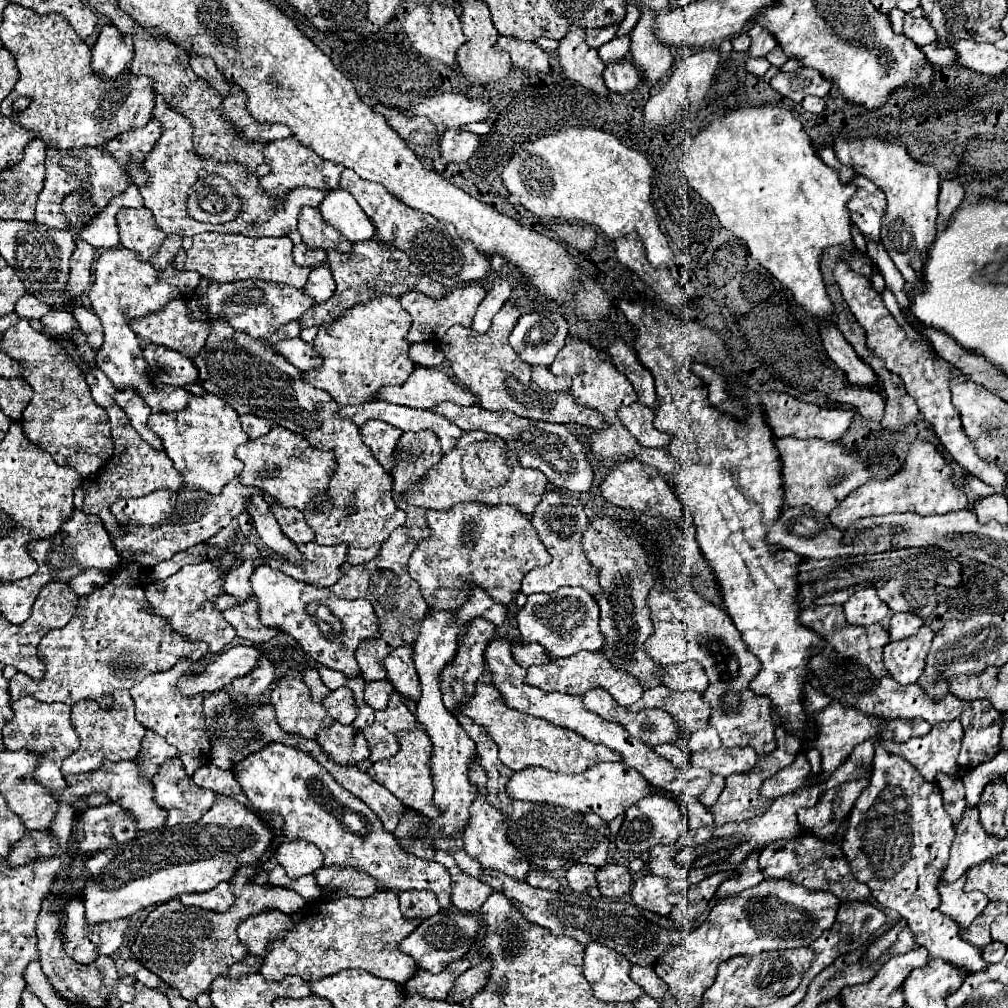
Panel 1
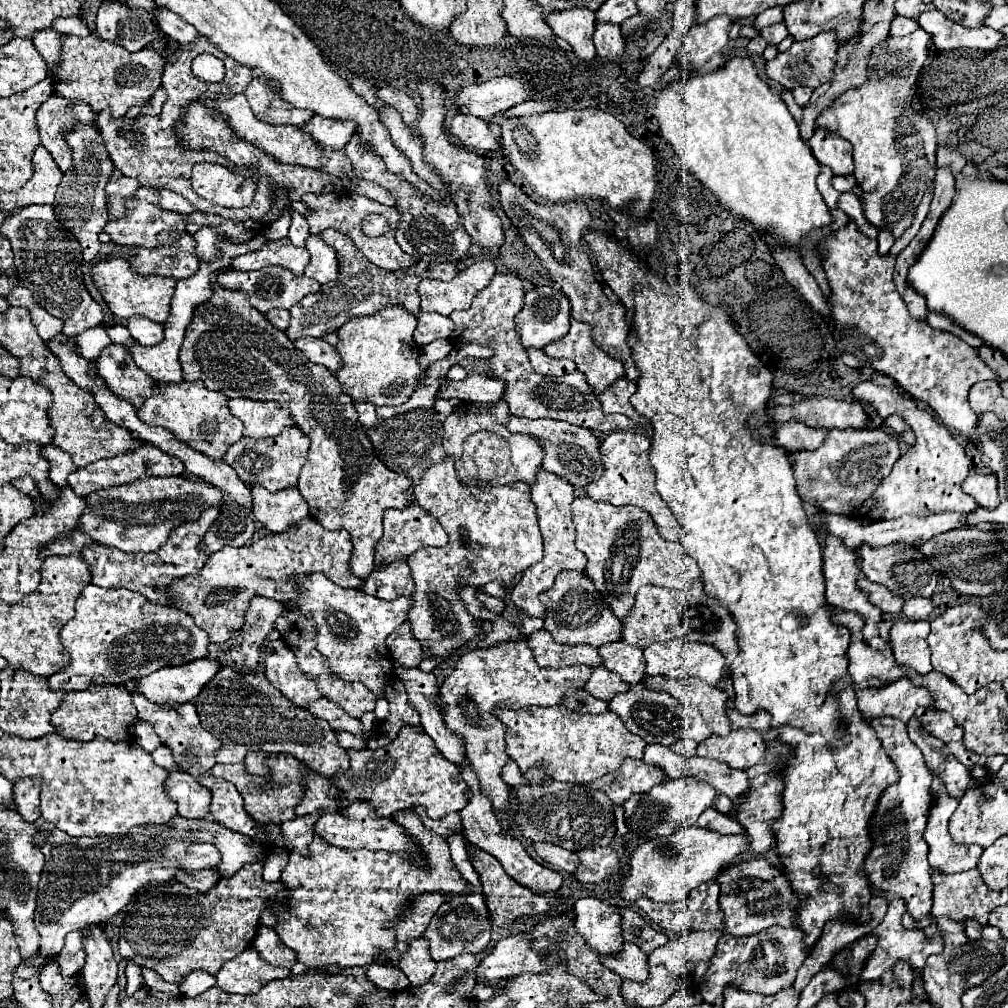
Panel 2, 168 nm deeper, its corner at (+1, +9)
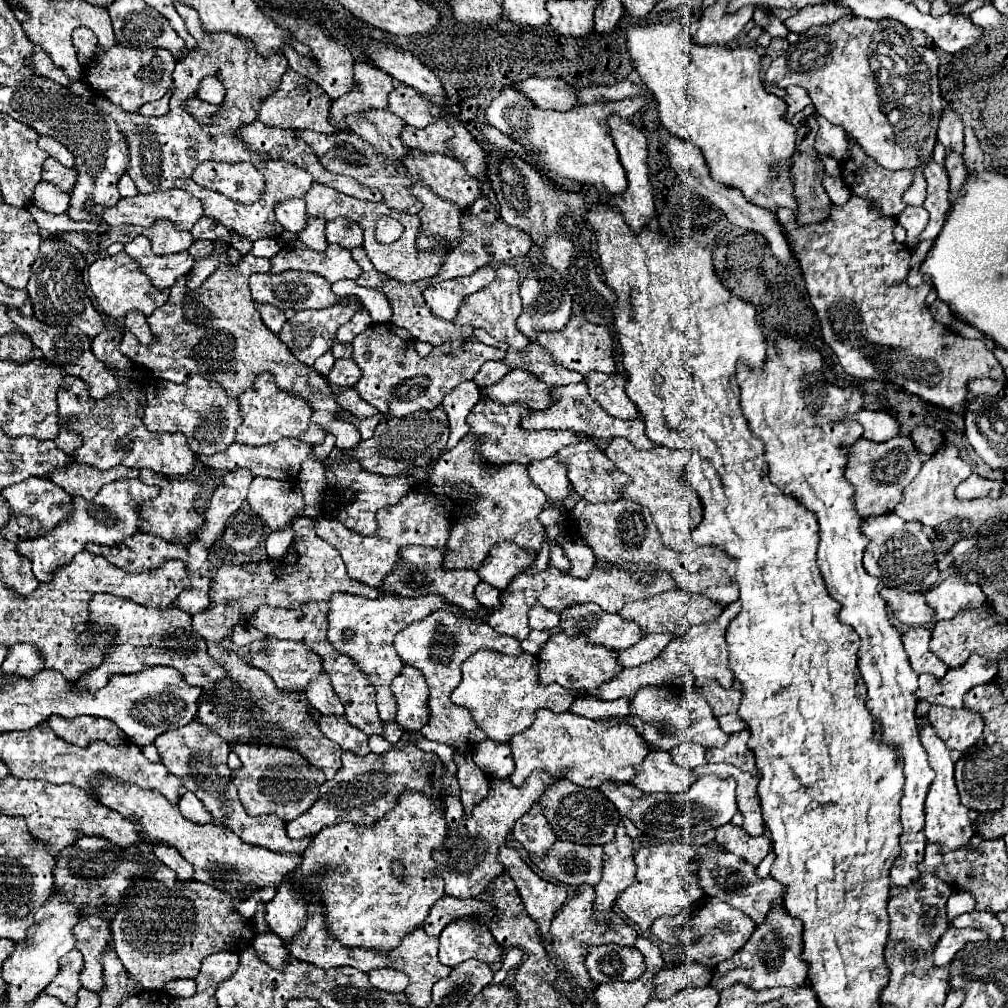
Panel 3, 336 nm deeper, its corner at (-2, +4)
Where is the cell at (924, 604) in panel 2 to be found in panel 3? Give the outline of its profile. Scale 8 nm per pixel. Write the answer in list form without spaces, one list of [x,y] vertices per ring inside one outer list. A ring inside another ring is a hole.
[[[961,573],[949,575],[935,585],[927,595],[927,605],[935,609],[935,619],[951,619],[961,609],[983,607],[987,603],[985,593],[977,583],[965,581]]]

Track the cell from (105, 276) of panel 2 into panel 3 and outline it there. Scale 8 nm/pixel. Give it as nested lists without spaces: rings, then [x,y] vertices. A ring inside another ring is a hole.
[[[125,251],[109,257],[99,257],[89,267],[89,287],[95,295],[95,301],[99,303],[101,311],[111,317],[125,317],[129,311],[141,311],[143,315],[151,315],[157,307],[167,303],[169,291],[159,291],[149,283],[149,277],[139,271],[137,261],[129,257]]]

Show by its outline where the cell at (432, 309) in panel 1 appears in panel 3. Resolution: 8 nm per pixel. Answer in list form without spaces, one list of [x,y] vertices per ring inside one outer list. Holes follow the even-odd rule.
[[[479,267],[473,275],[433,283],[431,287],[425,289],[423,297],[429,303],[429,309],[437,317],[441,317],[445,321],[453,321],[463,299],[467,295],[471,295],[473,291],[487,287],[493,279],[495,279],[495,267]]]

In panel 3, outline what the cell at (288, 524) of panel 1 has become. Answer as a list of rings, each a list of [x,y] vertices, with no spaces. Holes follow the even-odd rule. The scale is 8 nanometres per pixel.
[[[255,477],[249,495],[249,507],[267,521],[271,531],[281,531],[305,507],[299,483],[281,483],[275,479]]]

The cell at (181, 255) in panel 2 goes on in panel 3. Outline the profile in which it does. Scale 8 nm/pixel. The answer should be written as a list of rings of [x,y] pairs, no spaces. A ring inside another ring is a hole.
[[[195,241],[191,245],[189,253],[191,253],[193,259],[203,259],[205,255],[211,255],[213,253],[213,243],[209,243],[209,241]]]

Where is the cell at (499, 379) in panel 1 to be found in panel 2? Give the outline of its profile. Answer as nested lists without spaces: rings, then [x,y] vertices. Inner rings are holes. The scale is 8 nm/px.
[[[496,274],[490,284],[480,290],[472,302],[472,306],[464,312],[452,312],[454,332],[450,334],[450,342],[454,346],[462,346],[468,342],[476,342],[480,346],[490,348],[494,354],[488,358],[488,372],[490,376],[502,378],[506,382],[506,390],[502,394],[502,400],[510,406],[510,412],[524,418],[552,418],[552,420],[564,420],[568,424],[578,424],[588,430],[598,432],[612,432],[612,430],[632,430],[636,428],[632,420],[628,420],[622,414],[604,414],[602,404],[592,394],[590,384],[586,382],[586,376],[578,370],[560,376],[540,376],[532,370],[526,350],[520,344],[518,332],[514,328],[514,316],[524,306],[524,290],[520,280],[514,274]]]

